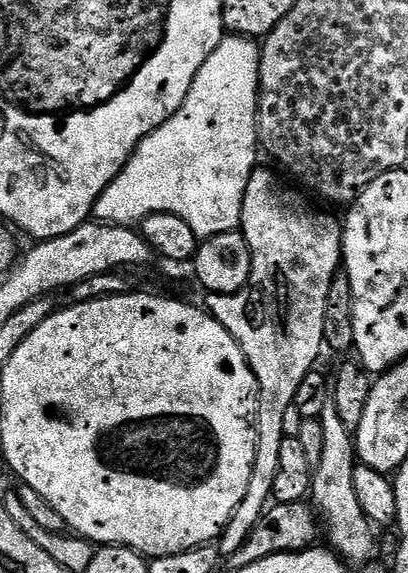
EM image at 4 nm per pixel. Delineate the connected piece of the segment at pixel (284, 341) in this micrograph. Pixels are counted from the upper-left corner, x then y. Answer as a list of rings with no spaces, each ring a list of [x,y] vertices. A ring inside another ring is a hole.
[[[256,169],[249,177],[243,194],[243,221],[241,230],[251,250],[251,282],[235,295],[206,296],[206,310],[234,337],[243,350],[243,356],[259,383],[259,412],[255,414],[255,460],[253,473],[249,473],[249,489],[237,505],[229,525],[225,525],[217,540],[220,556],[230,557],[245,545],[249,533],[267,510],[273,499],[273,481],[277,478],[277,468],[281,466],[281,441],[285,438],[285,413],[294,404],[297,388],[301,381],[316,366],[319,354],[325,351],[323,330],[325,329],[325,301],[329,297],[329,285],[340,274],[343,258],[343,229],[340,220],[314,211],[298,195],[298,190],[290,191],[271,171]]]

